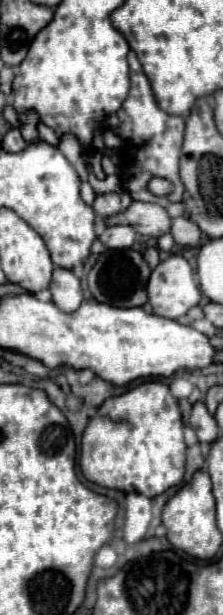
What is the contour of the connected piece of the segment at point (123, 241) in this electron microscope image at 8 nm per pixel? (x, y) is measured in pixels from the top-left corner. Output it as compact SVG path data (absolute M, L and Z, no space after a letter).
M110 226L100 234L100 240L104 240L110 248L128 248L132 246L134 238L136 232L132 232L132 226Z

